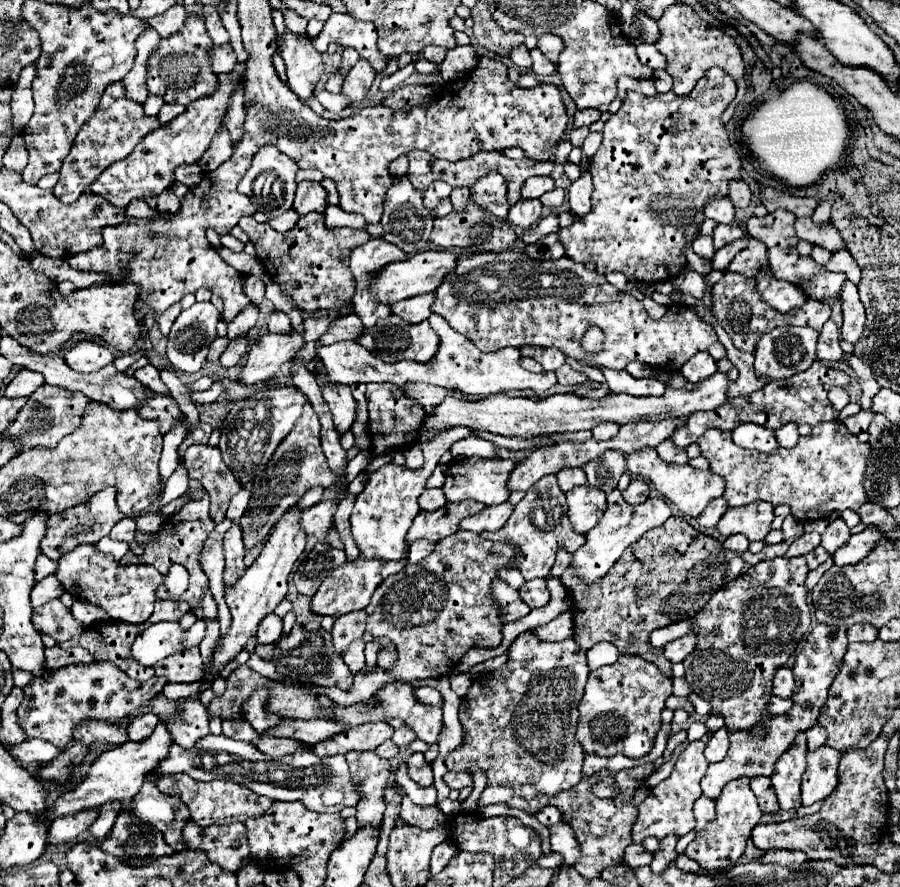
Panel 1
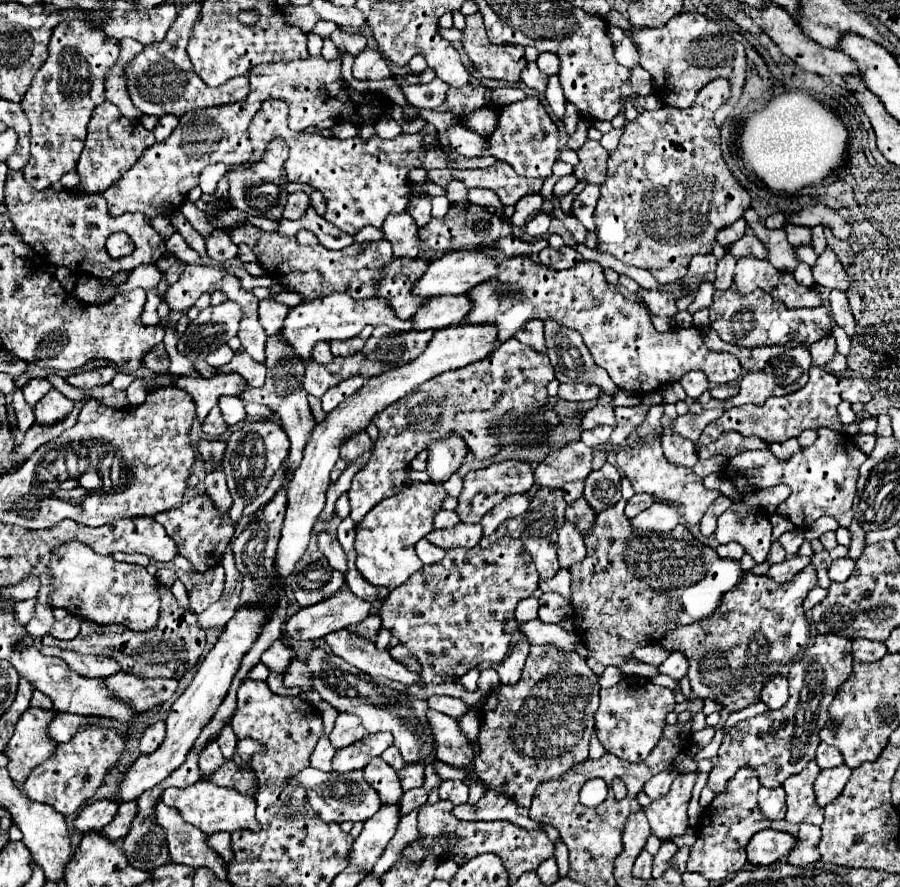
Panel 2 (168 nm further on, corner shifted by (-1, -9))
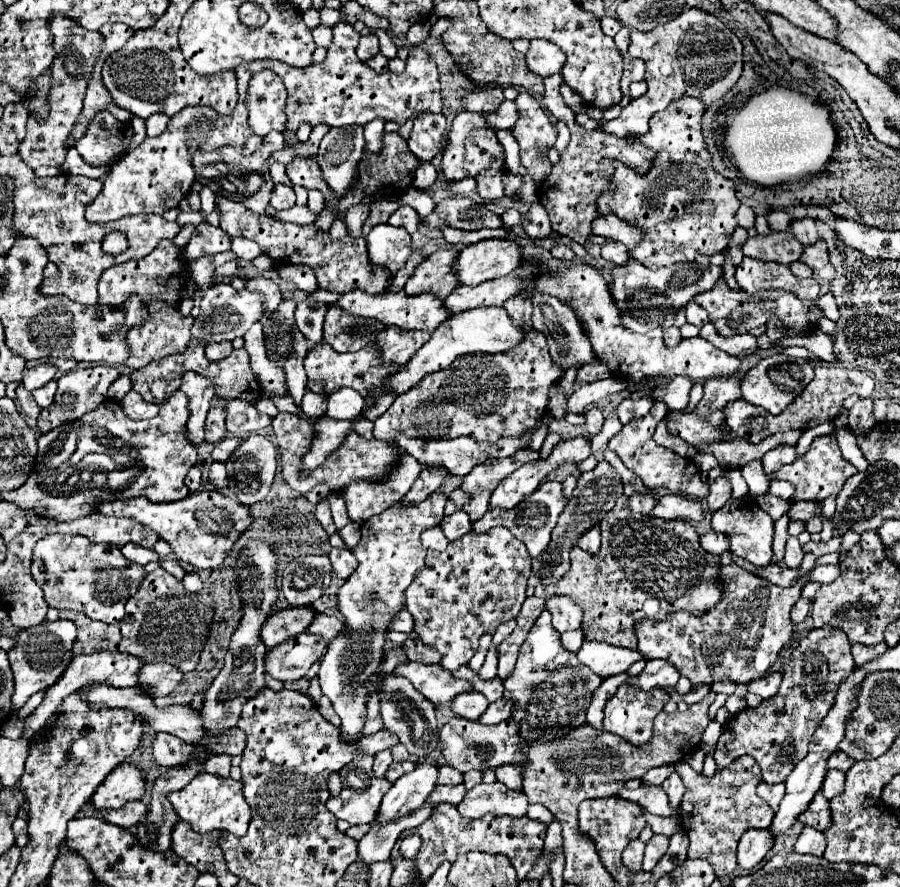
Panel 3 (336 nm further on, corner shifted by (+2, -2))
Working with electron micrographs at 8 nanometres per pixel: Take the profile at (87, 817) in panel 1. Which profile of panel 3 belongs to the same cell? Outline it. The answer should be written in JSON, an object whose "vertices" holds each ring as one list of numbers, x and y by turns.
{"vertices":[[121,764,111,774,103,784,95,790,91,804,95,806,97,812,101,810,119,810,125,802,129,800,139,800,145,790,145,778,135,766]]}

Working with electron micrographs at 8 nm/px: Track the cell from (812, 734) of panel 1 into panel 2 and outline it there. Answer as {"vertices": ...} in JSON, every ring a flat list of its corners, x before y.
{"vertices":[[820,743,818,751,816,751,816,763,820,765,820,769,832,769,836,765,842,765,844,759,842,759,842,753,826,743]]}

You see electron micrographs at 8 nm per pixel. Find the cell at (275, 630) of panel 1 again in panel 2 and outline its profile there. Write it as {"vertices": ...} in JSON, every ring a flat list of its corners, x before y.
{"vertices":[[280,639,274,641,274,645,270,649,266,649,266,653,262,655,262,663,268,667,268,671,284,675,288,665,296,659,296,651,288,645,284,645]]}

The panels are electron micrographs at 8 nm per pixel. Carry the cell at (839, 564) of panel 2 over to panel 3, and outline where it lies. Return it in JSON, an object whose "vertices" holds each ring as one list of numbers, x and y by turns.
{"vertices":[[835,564,835,566,815,566,813,572,811,572,811,580,823,582,823,584,833,582,837,576,839,576,839,564]]}

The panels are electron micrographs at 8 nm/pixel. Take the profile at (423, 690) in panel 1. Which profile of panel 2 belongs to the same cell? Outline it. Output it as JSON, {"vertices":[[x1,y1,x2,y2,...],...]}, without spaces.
{"vertices":[[430,697,430,709,434,711,440,711,448,717,454,717,454,719,460,719,462,715,466,715,470,711,470,707,460,701,460,699,452,699,452,697]]}

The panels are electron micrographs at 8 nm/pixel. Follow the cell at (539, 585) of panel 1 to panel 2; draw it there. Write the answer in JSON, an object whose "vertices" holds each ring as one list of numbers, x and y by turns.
{"vertices":[[542,593,540,601,540,613,538,617,544,623,560,623,564,617,570,617,574,607,570,599,564,599,560,593]]}

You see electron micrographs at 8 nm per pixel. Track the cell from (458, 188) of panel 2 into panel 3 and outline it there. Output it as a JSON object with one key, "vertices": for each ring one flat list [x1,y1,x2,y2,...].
{"vertices":[[459,112,453,120,453,128,449,132,449,140,441,160,441,174,447,182,459,182,473,176,477,180,477,192,484,202,491,202,503,196,501,184,501,170,503,170,503,148,495,138,495,130,489,128,481,114,477,112]]}

